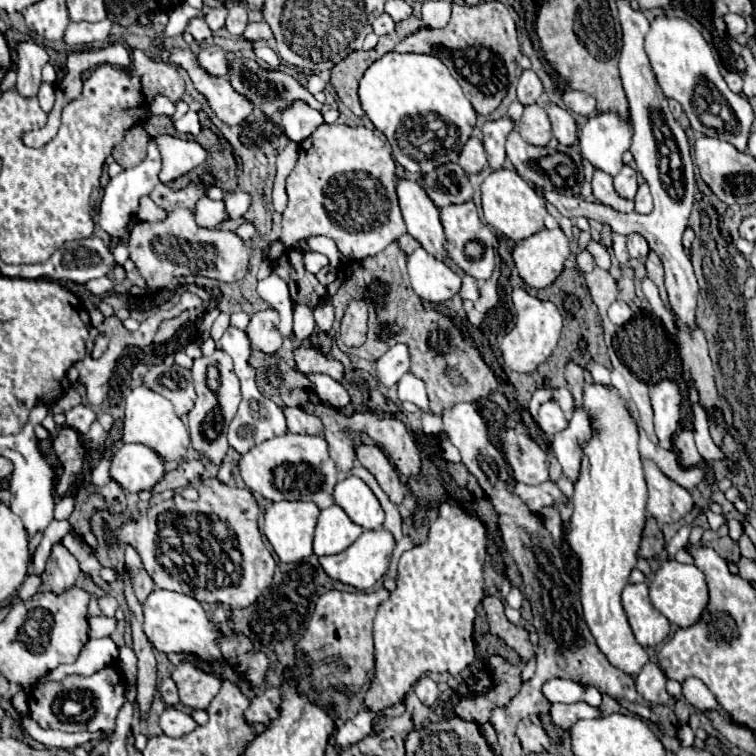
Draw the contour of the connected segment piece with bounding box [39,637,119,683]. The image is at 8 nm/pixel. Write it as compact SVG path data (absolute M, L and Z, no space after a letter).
M107 637L105 639L89 639L75 663L71 663L71 665L59 665L57 669L45 673L39 679L39 683L49 681L49 679L63 679L65 675L71 675L71 673L91 675L91 673L103 669L105 665L115 663L117 657L119 657L117 645L111 639L107 639Z

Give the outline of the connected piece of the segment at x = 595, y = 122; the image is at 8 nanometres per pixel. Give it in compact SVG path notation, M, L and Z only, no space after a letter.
M599 113L589 117L579 135L579 153L595 169L617 175L623 167L623 153L631 145L631 125L615 113Z

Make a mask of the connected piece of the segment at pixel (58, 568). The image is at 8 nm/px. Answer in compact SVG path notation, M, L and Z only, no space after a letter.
M55 543L45 567L45 579L47 579L47 585L51 585L51 591L55 595L61 595L63 591L71 589L79 573L81 569L77 559L61 543Z

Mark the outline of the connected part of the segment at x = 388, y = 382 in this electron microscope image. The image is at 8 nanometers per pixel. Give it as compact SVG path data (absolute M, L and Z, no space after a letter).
M397 343L391 347L381 359L377 359L377 379L385 387L395 385L409 371L409 351L405 343Z

